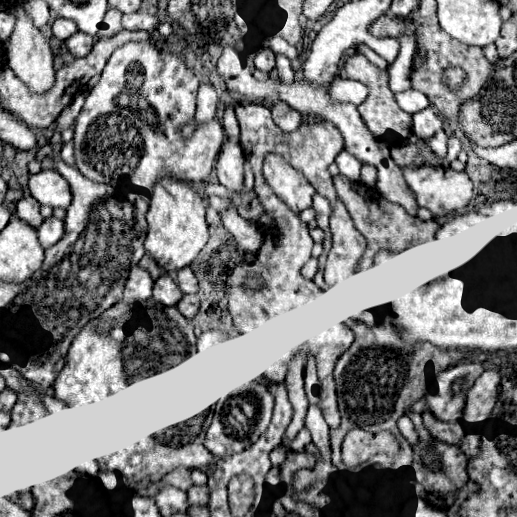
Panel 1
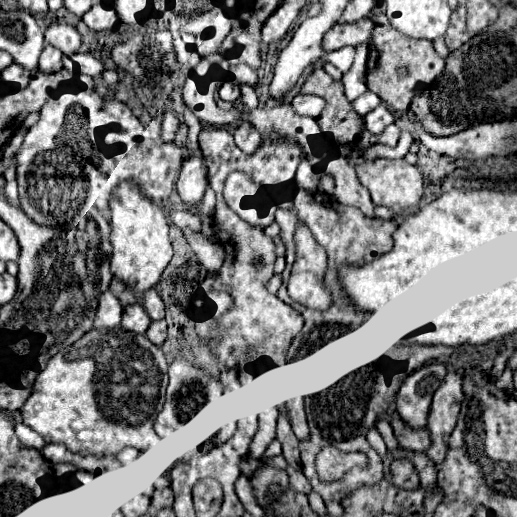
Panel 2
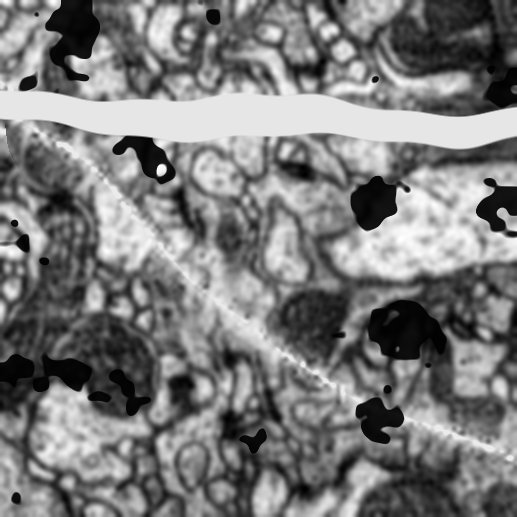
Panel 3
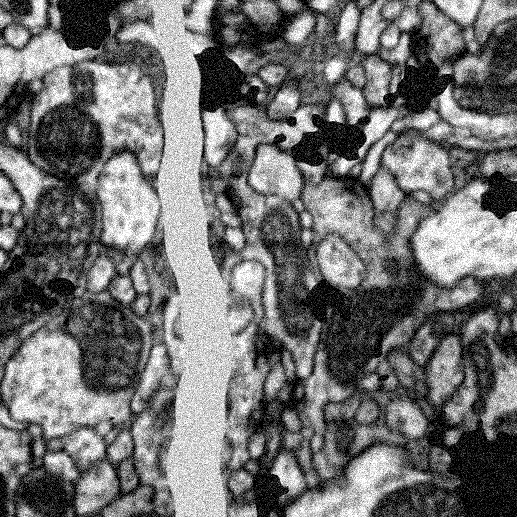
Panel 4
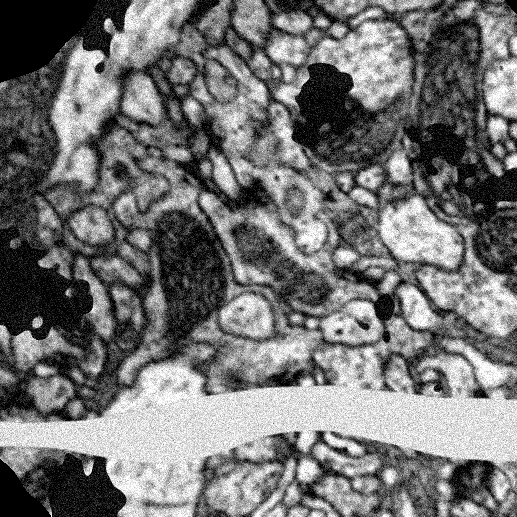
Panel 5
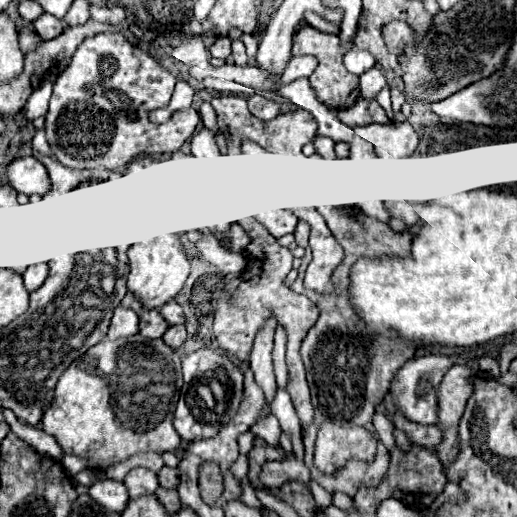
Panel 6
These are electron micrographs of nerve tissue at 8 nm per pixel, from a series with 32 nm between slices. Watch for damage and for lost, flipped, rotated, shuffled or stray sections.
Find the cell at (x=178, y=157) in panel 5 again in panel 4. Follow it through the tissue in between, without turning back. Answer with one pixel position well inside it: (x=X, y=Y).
(x=291, y=420)

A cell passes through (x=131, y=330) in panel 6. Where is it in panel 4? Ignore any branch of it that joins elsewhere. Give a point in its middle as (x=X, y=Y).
(x=102, y=273)

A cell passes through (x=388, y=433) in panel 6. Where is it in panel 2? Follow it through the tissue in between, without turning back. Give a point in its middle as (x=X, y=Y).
(x=375, y=440)

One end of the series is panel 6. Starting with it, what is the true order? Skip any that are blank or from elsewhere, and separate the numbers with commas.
6, 1, 2, 3, 5, 4

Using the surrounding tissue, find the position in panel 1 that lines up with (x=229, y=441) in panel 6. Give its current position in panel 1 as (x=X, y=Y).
(x=259, y=456)

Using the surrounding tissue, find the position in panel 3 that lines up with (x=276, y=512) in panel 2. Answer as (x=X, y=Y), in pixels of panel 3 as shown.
(x=257, y=464)

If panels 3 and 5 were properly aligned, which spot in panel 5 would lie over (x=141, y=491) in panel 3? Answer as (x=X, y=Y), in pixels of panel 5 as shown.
(x=246, y=36)

